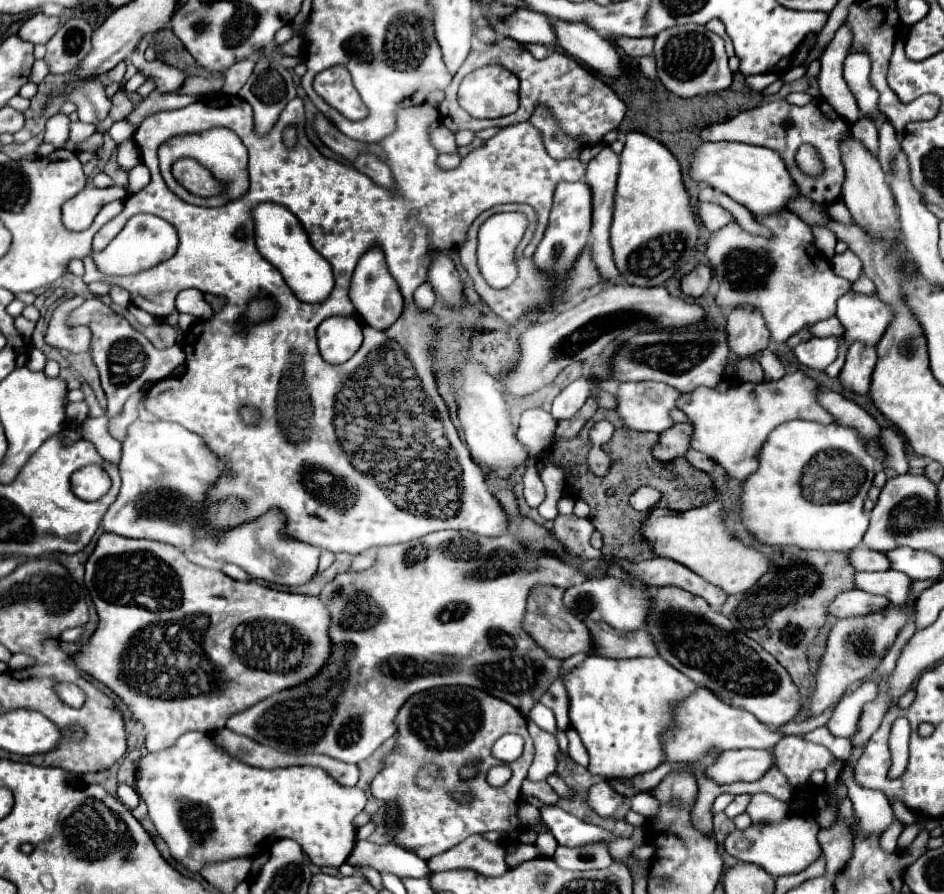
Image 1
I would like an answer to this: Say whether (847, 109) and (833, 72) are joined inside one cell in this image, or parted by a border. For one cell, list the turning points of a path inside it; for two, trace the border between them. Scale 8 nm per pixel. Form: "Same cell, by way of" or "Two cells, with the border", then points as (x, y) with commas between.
Same cell, by way of (834, 91)

